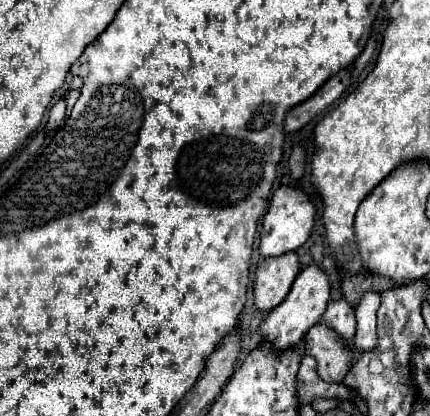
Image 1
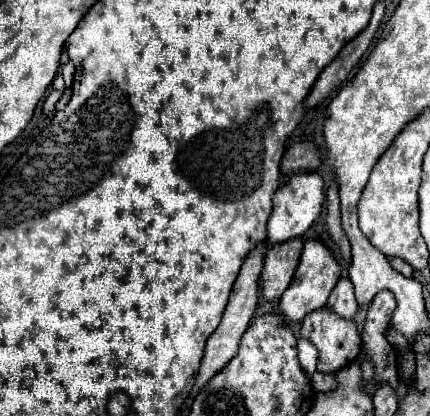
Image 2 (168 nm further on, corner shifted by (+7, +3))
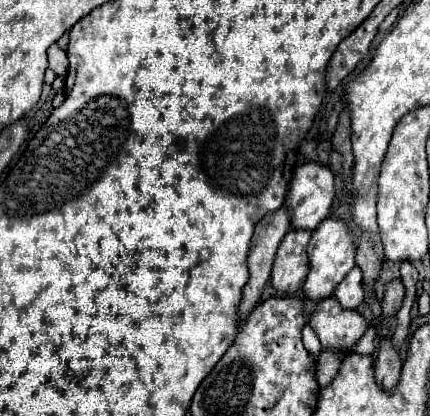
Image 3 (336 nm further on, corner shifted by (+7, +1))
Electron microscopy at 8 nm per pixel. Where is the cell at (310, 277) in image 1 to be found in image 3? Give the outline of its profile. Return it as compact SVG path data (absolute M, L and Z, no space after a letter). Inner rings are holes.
M329 216L321 222L321 226L317 226L313 230L307 254L309 254L309 260L311 260L311 270L309 270L307 282L303 286L303 292L311 300L323 300L323 298L329 298L335 292L337 284L355 266L355 238L353 238L349 226L341 218Z

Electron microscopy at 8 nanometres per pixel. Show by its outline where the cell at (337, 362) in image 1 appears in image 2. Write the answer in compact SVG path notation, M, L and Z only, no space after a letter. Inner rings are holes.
M327 308L311 312L301 322L301 338L319 350L319 372L339 372L361 352L361 336L353 320L341 320Z

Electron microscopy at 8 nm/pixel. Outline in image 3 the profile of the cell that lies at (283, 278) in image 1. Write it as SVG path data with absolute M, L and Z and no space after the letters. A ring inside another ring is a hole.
M291 230L279 244L271 284L281 294L295 294L307 280L309 274L309 258L307 258L307 244L311 232L309 230Z

